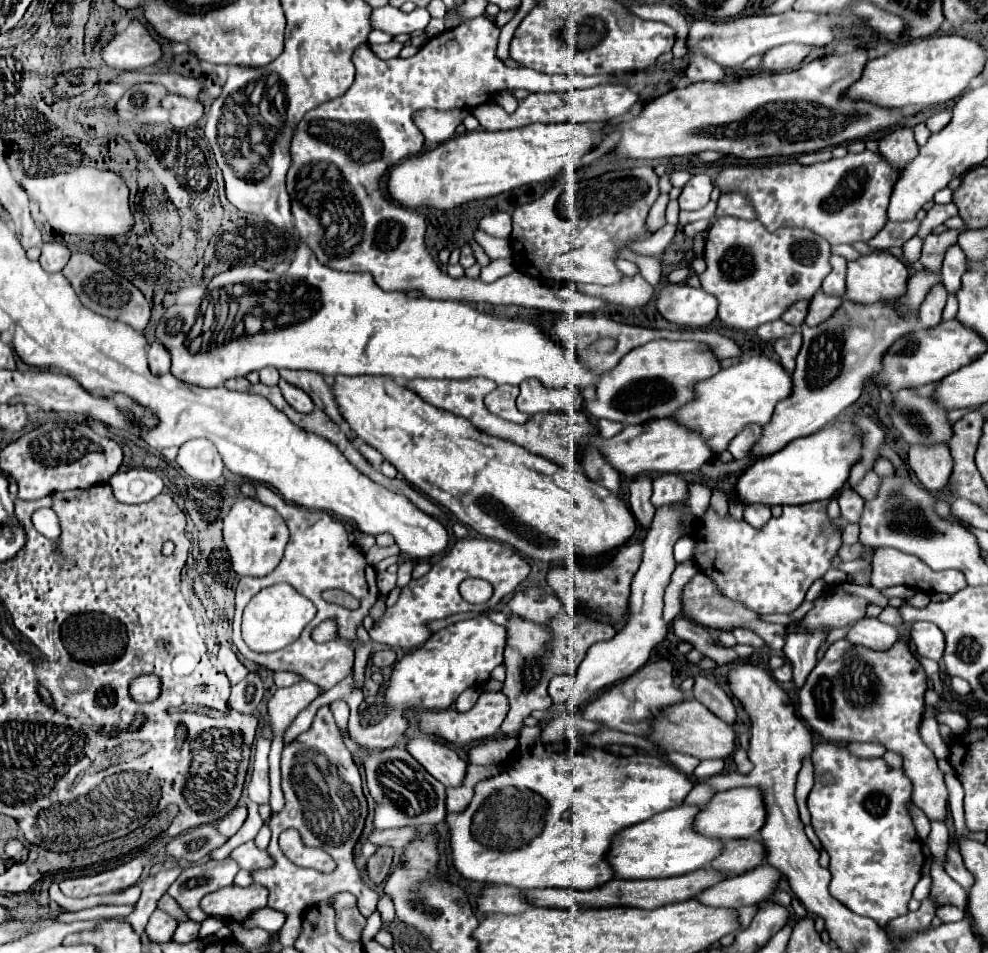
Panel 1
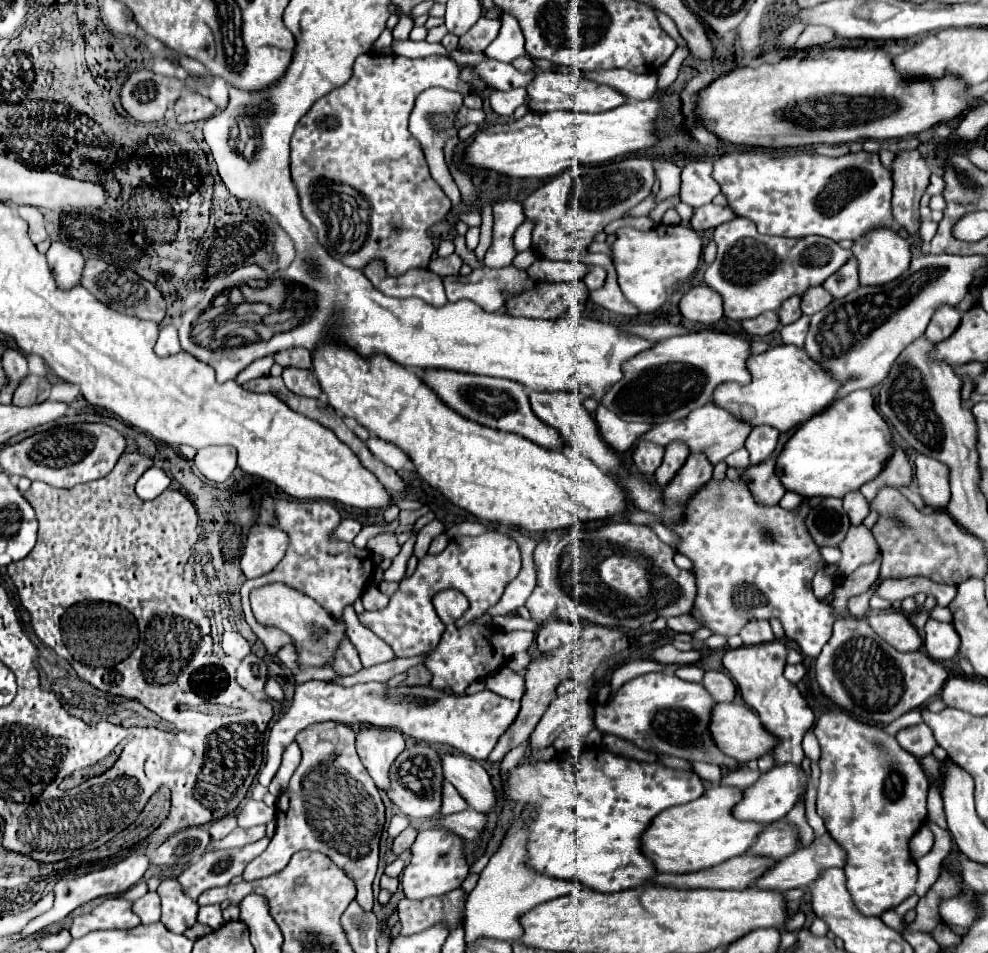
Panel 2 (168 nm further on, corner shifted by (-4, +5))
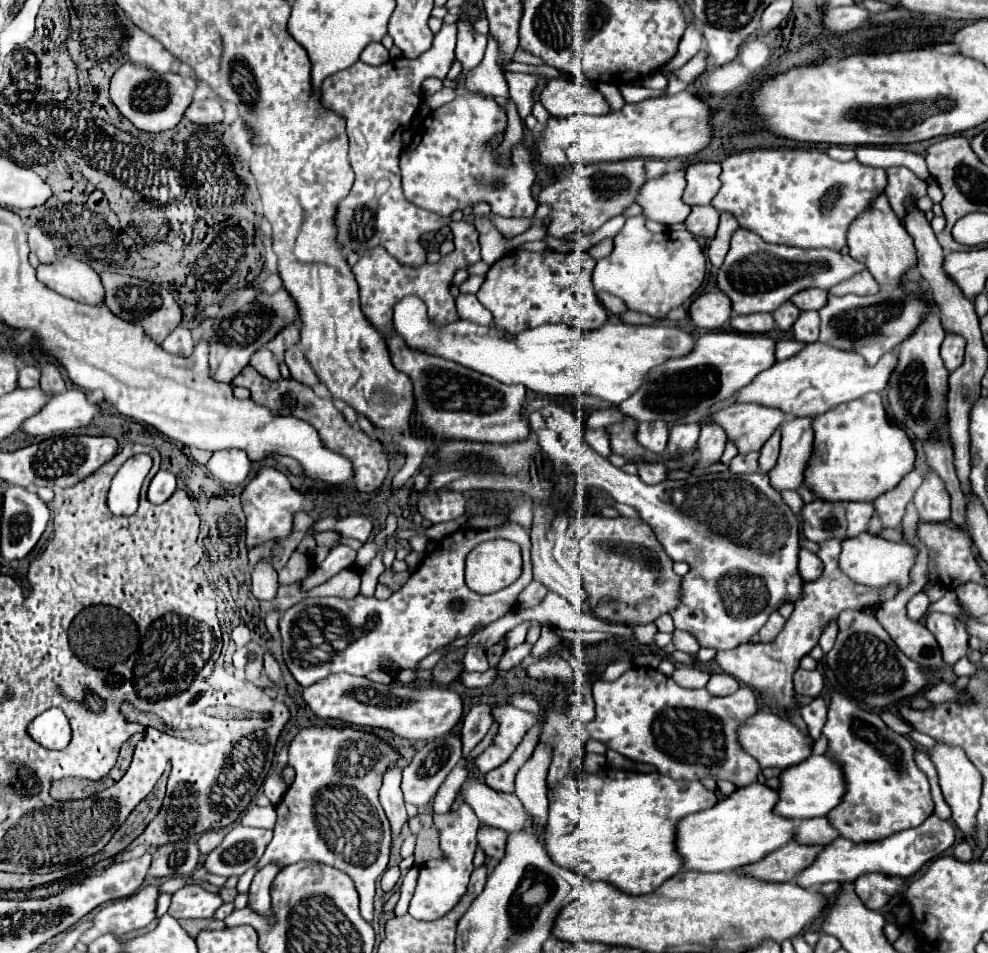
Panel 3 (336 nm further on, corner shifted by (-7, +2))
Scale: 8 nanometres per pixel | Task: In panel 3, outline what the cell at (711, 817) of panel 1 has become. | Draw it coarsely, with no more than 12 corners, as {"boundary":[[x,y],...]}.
{"boundary":[[824,755],[780,773],[776,815],[822,817],[840,803],[840,767]]}

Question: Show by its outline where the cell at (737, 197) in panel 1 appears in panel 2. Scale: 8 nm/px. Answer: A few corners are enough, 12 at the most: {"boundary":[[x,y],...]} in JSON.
{"boundary":[[715,204],[695,208],[691,228],[695,232],[717,228],[733,220],[731,208]]}

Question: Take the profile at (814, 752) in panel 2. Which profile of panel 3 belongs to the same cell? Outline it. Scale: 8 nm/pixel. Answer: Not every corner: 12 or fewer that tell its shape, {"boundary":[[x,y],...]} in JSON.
{"boundary":[[816,697],[800,709],[812,739],[826,723],[826,703]]}

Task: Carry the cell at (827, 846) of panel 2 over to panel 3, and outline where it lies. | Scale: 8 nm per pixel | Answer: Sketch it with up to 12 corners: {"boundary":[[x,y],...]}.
{"boundary":[[936,815],[874,843],[836,839],[796,875],[810,889],[864,873],[912,877],[954,845]]}

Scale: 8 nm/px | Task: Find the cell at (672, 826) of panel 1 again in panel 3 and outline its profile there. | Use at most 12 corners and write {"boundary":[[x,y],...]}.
{"boundary":[[756,781],[680,819],[684,869],[732,871],[792,841]]}

